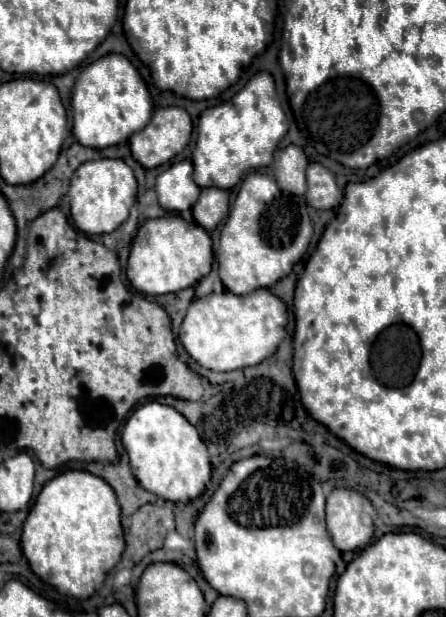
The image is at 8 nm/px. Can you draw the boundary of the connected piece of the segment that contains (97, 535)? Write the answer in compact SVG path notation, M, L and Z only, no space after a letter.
M64 471L50 479L40 495L36 497L36 503L28 513L22 529L22 551L32 567L32 571L42 577L48 585L56 587L60 593L86 599L94 595L100 585L104 583L108 571L120 561L120 555L124 551L124 531L120 523L120 505L116 499L114 489L98 475L92 475L88 471Z

